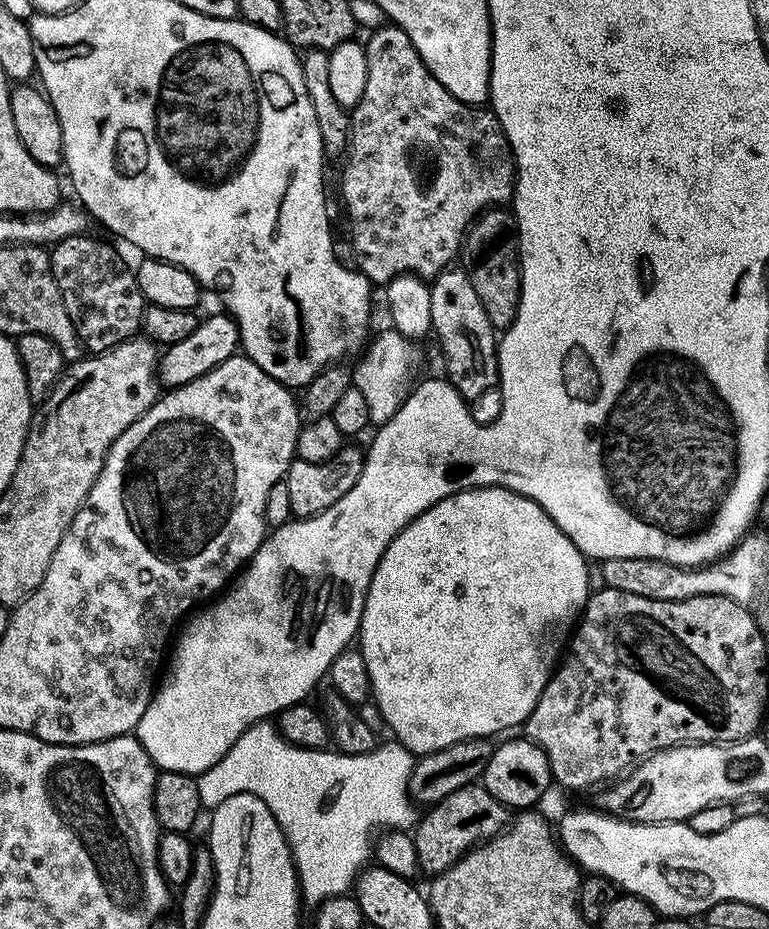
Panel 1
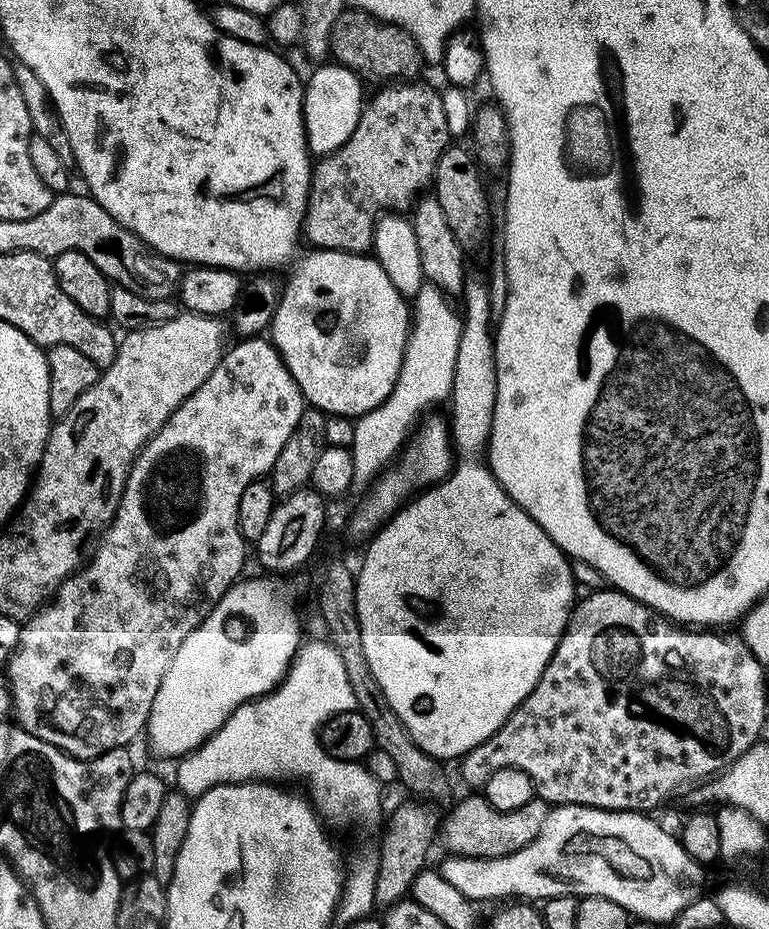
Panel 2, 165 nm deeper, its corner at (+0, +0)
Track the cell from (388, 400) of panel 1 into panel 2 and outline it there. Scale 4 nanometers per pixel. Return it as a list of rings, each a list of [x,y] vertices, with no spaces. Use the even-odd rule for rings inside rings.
[[[423,283],[414,297],[408,341],[394,382],[394,390],[374,410],[359,421],[361,494],[376,483],[378,477],[399,457],[406,441],[413,435],[418,421],[431,404],[447,401],[452,394],[454,366],[458,362],[461,317],[451,308],[449,297],[434,284]],[[416,303],[416,304],[415,304]],[[425,411],[425,412],[424,412]],[[424,412],[424,413],[423,413]],[[421,415],[421,416],[420,416]],[[420,416],[420,417],[419,417]],[[417,419],[417,420],[416,420]]]

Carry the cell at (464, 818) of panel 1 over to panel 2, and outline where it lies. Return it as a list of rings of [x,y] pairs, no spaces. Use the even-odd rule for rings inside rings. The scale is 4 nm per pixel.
[[[472,794],[465,800],[457,802],[452,813],[442,820],[442,840],[448,847],[447,851],[454,856],[469,856],[470,858],[502,858],[506,854],[514,854],[522,850],[522,846],[530,846],[538,834],[542,834],[542,826],[546,826],[546,818],[550,806],[539,798],[533,798],[522,806],[522,810],[494,810],[483,795]]]

